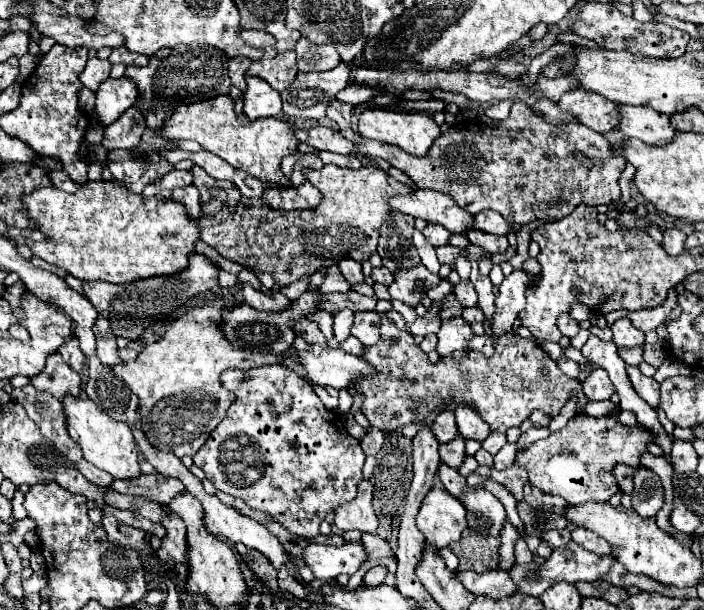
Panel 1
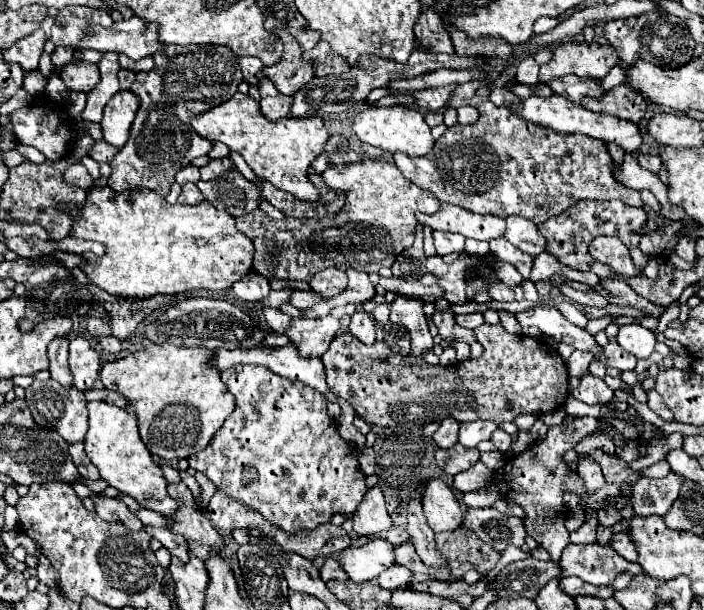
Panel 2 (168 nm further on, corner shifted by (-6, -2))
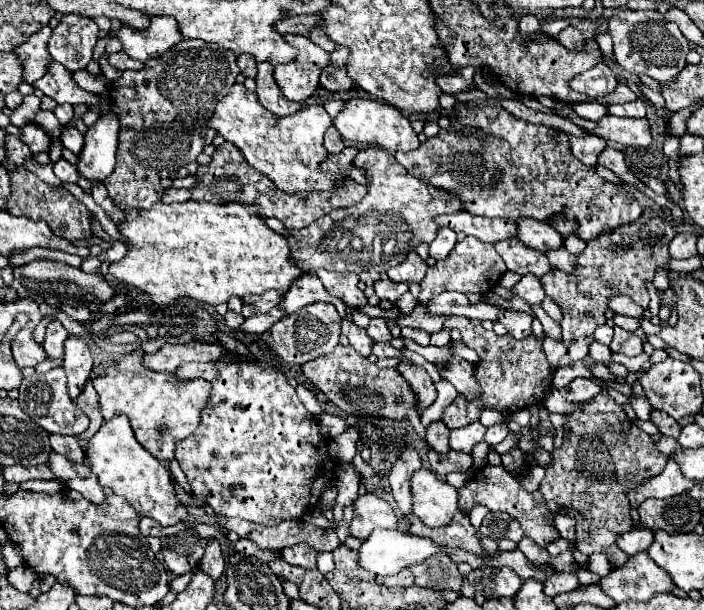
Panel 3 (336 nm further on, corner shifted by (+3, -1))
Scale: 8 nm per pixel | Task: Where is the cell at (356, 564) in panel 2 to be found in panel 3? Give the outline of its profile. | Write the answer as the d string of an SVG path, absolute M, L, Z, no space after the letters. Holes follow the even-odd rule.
M373 530L359 548L359 566L367 572L393 576L399 570L423 562L427 556L443 552L429 538L419 538L399 530Z

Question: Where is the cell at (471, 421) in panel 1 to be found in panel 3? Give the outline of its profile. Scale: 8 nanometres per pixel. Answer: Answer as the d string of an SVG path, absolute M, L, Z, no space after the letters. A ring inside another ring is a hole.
M477 420L477 422L471 422L469 426L455 428L455 430L451 430L449 446L451 446L453 450L459 450L459 452L471 452L473 446L483 440L485 430L487 430L487 428L485 428L479 420Z

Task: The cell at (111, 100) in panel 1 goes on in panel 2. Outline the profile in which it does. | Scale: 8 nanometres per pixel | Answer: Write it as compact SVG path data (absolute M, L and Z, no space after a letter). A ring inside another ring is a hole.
M118 91L106 105L104 117L100 121L104 141L114 147L122 147L122 143L126 143L128 139L128 131L136 111L138 111L138 97L134 97L134 93L130 91Z

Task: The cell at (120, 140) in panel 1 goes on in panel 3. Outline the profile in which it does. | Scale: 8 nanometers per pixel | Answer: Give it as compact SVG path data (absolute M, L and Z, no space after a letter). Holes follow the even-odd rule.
M69 126L69 128L63 130L63 134L61 134L61 142L63 142L63 146L69 148L73 154L79 154L81 148L83 148L83 144L85 144L83 134L81 134L77 128L73 128L73 126Z

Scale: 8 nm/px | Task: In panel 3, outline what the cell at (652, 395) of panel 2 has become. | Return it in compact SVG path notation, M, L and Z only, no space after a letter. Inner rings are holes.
M655 408L651 410L651 422L659 428L659 432L663 432L667 436L677 438L677 434L681 432L681 426L679 426L679 422L675 418L669 418L665 412L655 410Z

